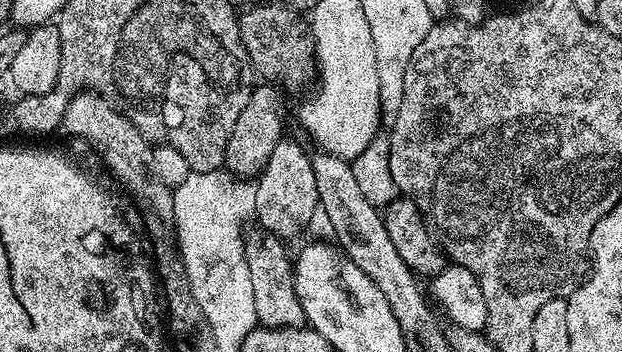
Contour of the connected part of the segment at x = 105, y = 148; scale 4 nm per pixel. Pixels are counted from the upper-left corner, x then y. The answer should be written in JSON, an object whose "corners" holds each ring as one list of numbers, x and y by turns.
{"corners":[[82,91,74,95,71,103,67,103,63,129,73,137,82,137,87,144,94,145,101,152,101,157,105,160,106,167,113,172,114,179,154,217,153,221,158,226,172,226,173,189,159,183,159,179,149,170,150,142,146,141,139,127,131,123,131,119,124,117,109,102,108,96,92,91]]}

